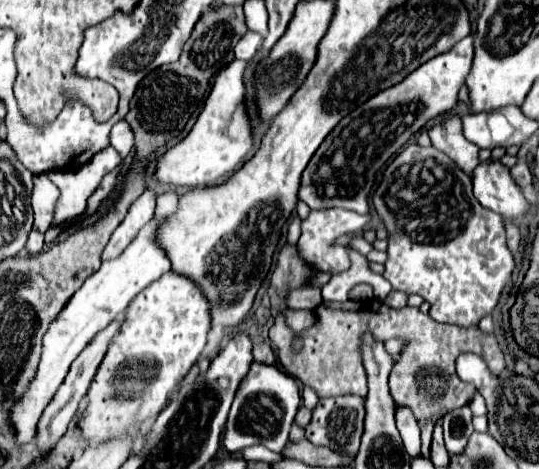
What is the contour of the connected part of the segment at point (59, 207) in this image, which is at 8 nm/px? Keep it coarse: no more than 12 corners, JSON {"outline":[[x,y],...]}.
{"outline":[[112,146],[98,152],[80,170],[52,170],[46,176],[60,190],[60,224],[84,212],[108,170],[120,162]]}

